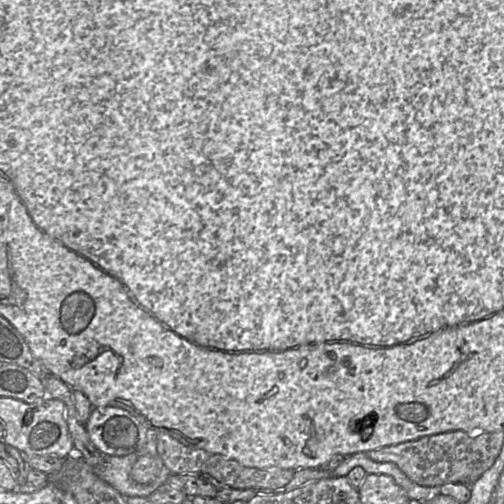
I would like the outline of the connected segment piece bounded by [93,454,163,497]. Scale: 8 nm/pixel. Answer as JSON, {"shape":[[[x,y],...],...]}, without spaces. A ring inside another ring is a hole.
{"shape":[[[139,454],[126,456],[106,457],[105,462],[98,467],[93,467],[95,473],[105,482],[109,483],[125,497],[148,497],[158,487],[162,486],[160,478],[148,484],[139,484],[130,477],[130,471],[136,463]]]}

